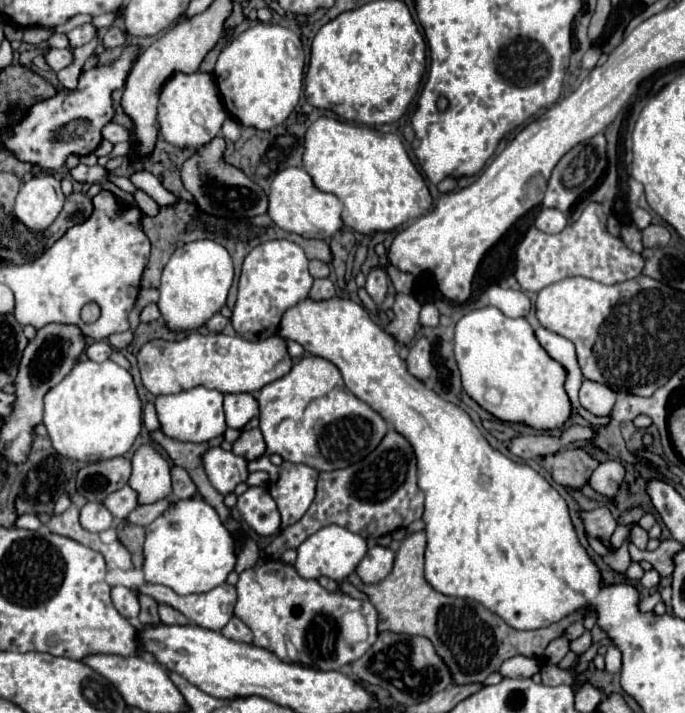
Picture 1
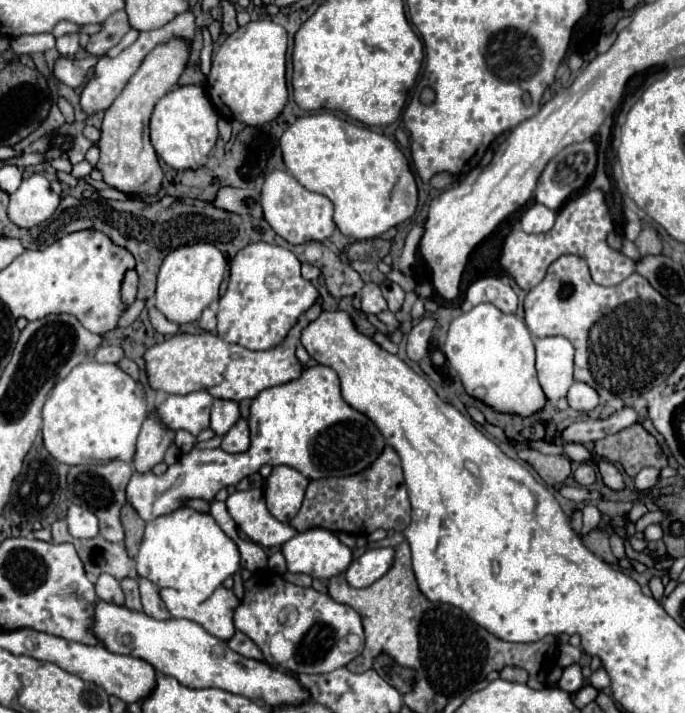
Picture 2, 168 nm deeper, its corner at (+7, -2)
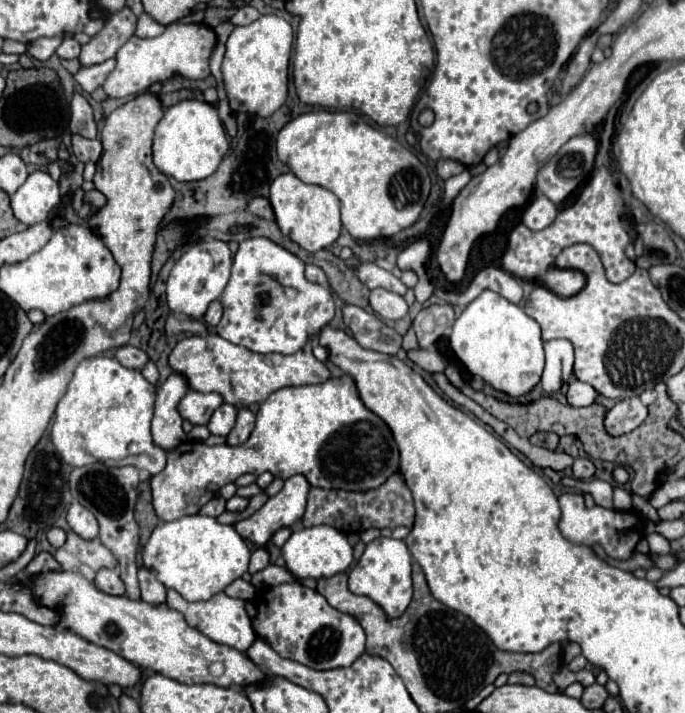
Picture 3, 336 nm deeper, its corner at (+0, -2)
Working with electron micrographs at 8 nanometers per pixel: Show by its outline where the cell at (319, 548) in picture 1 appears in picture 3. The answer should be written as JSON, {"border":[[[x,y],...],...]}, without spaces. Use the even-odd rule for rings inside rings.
{"border":[[[317,525],[317,527],[297,527],[293,529],[291,537],[281,547],[281,555],[285,559],[287,569],[295,577],[333,577],[337,573],[343,573],[353,563],[353,547],[349,545],[347,537],[341,531],[335,531],[335,527]]]}

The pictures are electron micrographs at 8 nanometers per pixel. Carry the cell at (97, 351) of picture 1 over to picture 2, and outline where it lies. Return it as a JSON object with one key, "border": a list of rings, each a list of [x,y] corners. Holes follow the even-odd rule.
{"border":[[[102,345],[102,347],[98,347],[98,351],[94,355],[94,359],[98,363],[118,363],[122,357],[124,357],[122,349],[114,347],[114,345]]]}

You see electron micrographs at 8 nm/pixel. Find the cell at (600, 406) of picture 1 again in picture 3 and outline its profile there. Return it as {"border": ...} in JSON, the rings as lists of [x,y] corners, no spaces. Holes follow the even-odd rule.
{"border":[[[569,381],[569,389],[567,389],[567,403],[571,407],[587,407],[587,405],[593,405],[595,403],[595,397],[597,397],[597,391],[583,383],[583,381]]]}

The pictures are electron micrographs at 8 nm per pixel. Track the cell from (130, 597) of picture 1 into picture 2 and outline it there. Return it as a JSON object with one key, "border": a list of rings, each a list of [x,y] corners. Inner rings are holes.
{"border":[[[100,575],[96,581],[96,595],[100,601],[106,603],[116,603],[116,605],[124,605],[124,593],[120,583],[112,577],[112,575]]]}

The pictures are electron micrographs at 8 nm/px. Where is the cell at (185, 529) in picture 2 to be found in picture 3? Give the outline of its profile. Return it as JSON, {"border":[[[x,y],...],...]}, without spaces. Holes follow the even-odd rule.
{"border":[[[189,515],[189,517],[181,517],[181,519],[175,519],[175,521],[169,521],[169,523],[159,523],[155,527],[155,531],[151,533],[147,545],[143,547],[141,555],[143,555],[143,565],[149,571],[153,571],[155,577],[167,589],[175,589],[187,601],[207,601],[213,595],[221,593],[229,583],[233,583],[235,579],[239,579],[247,571],[251,551],[249,551],[247,543],[239,537],[239,533],[235,531],[233,525],[221,525],[213,517]]]}

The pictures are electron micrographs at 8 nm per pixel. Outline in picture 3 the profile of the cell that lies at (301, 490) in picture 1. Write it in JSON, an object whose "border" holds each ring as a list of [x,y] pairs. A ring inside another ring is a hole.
{"border":[[[293,475],[291,479],[285,481],[283,489],[275,495],[275,497],[269,497],[269,501],[259,509],[255,511],[251,517],[247,519],[241,519],[235,523],[235,531],[243,537],[243,539],[249,539],[253,541],[257,547],[263,547],[277,529],[283,529],[283,527],[293,527],[301,517],[303,517],[303,511],[305,511],[305,501],[307,501],[307,493],[309,493],[309,483],[303,475]]]}

